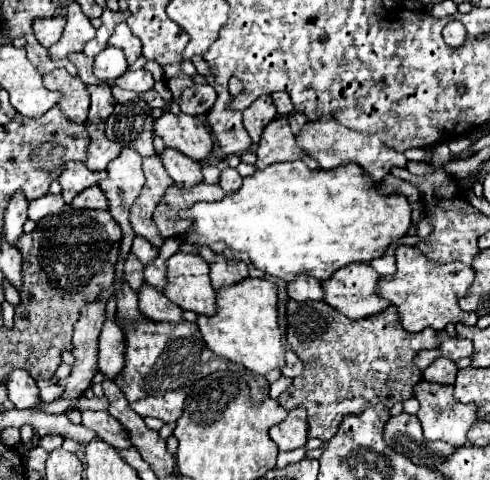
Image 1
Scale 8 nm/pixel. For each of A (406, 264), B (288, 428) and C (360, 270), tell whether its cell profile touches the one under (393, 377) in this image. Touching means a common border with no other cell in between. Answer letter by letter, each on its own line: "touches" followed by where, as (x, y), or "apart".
A: touches (406, 329)
B: touches (306, 418)
C: touches (350, 317)

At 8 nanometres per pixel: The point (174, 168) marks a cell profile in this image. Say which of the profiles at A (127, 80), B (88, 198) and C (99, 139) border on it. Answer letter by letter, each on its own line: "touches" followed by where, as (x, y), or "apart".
A: apart
B: apart
C: apart

